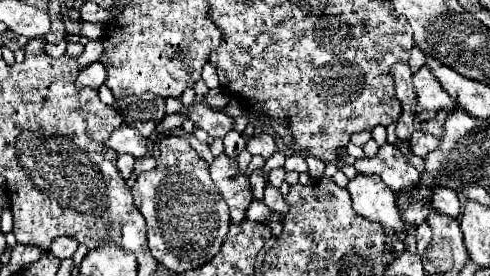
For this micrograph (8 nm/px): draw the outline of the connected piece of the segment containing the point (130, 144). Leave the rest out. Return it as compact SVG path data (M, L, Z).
M125 122L113 130L113 134L105 140L105 146L115 150L117 154L131 154L133 158L141 158L147 154L147 140Z

